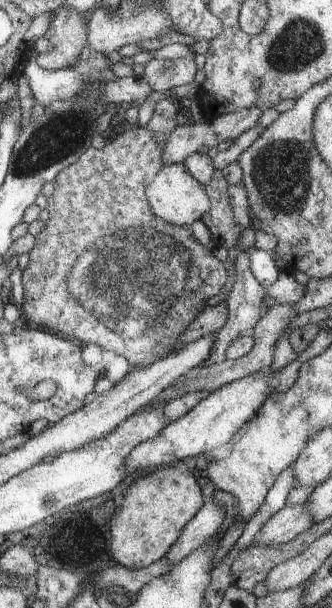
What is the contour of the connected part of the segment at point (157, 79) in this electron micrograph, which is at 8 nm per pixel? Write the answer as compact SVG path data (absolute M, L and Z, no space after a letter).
M194 57L180 59L152 59L146 63L142 78L152 91L169 92L170 89L190 84L199 68Z

